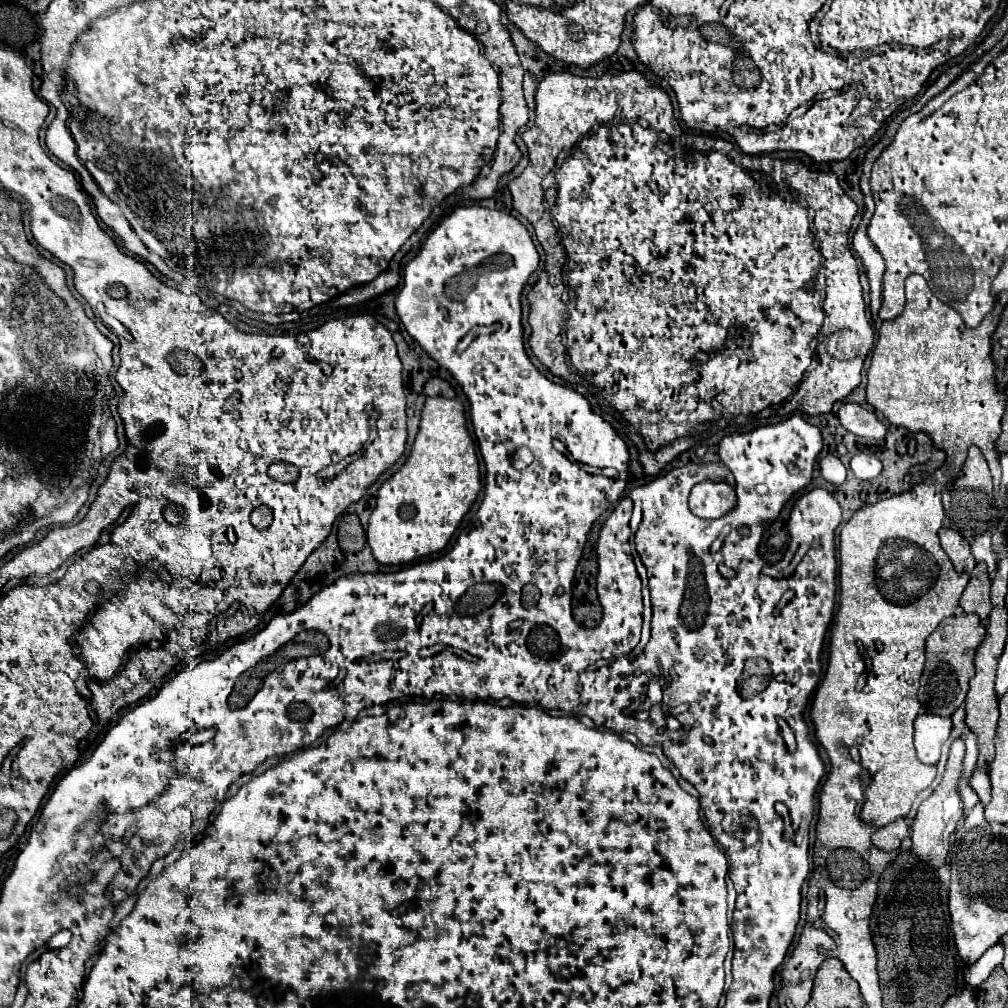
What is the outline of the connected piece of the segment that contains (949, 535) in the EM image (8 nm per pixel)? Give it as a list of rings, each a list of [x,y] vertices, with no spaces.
[[[941,528],[939,538],[941,538],[941,548],[945,550],[949,560],[953,562],[955,570],[963,572],[965,560],[969,556],[969,542],[957,530],[951,530],[951,528]]]

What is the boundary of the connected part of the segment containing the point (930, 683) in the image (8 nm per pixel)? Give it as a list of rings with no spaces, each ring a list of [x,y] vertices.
[[[949,616],[945,618],[937,630],[927,638],[925,652],[927,662],[921,676],[921,688],[917,692],[917,698],[925,712],[939,714],[939,716],[951,716],[963,702],[969,690],[969,680],[975,676],[975,650],[985,638],[985,628],[977,616]]]

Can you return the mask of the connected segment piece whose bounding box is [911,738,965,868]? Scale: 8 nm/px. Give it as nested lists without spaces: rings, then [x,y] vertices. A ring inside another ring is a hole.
[[[955,738],[951,742],[951,750],[949,750],[949,760],[947,760],[947,768],[943,774],[941,784],[935,788],[935,792],[925,798],[917,810],[917,816],[913,820],[911,826],[911,836],[913,836],[913,846],[911,850],[921,858],[921,860],[929,860],[929,864],[933,868],[939,868],[945,864],[945,856],[949,852],[949,838],[957,828],[957,822],[963,816],[963,800],[959,796],[957,784],[963,772],[963,756],[965,756],[965,744],[961,738]]]

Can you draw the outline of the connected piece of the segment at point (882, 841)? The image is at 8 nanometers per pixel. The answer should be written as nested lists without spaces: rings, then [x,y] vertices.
[[[903,818],[883,826],[883,828],[877,828],[877,832],[871,836],[871,842],[875,844],[875,848],[879,850],[887,850],[887,852],[893,852],[901,846],[901,840],[909,834],[909,826],[905,824]]]

